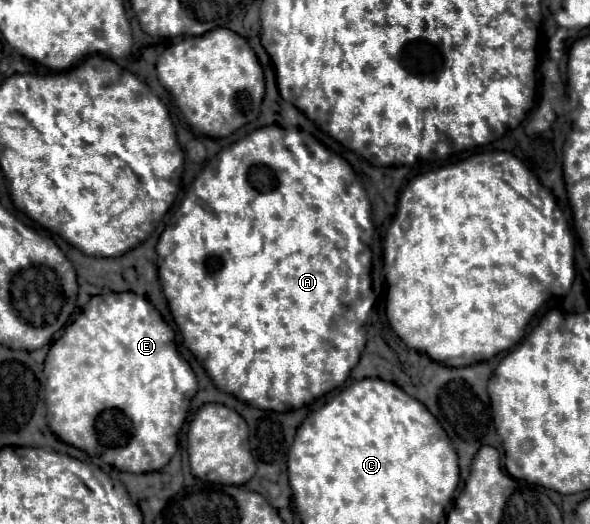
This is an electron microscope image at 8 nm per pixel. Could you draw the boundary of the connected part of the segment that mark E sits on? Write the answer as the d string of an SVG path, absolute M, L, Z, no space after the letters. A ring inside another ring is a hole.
M131 291L91 297L83 313L51 345L45 359L45 377L45 405L51 431L61 441L130 473L159 471L169 463L177 449L177 433L197 393L197 377L177 353L173 329L145 297Z

